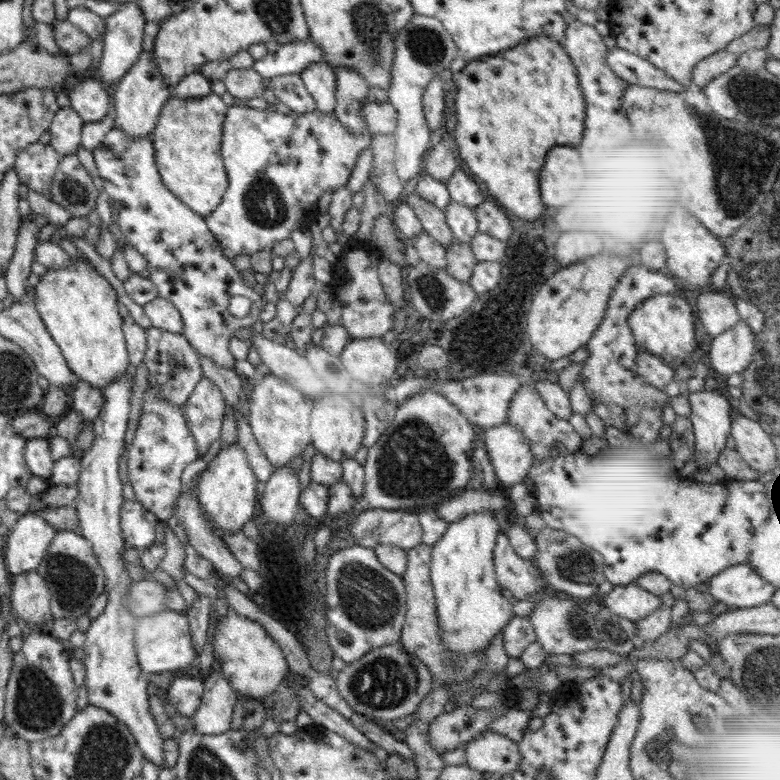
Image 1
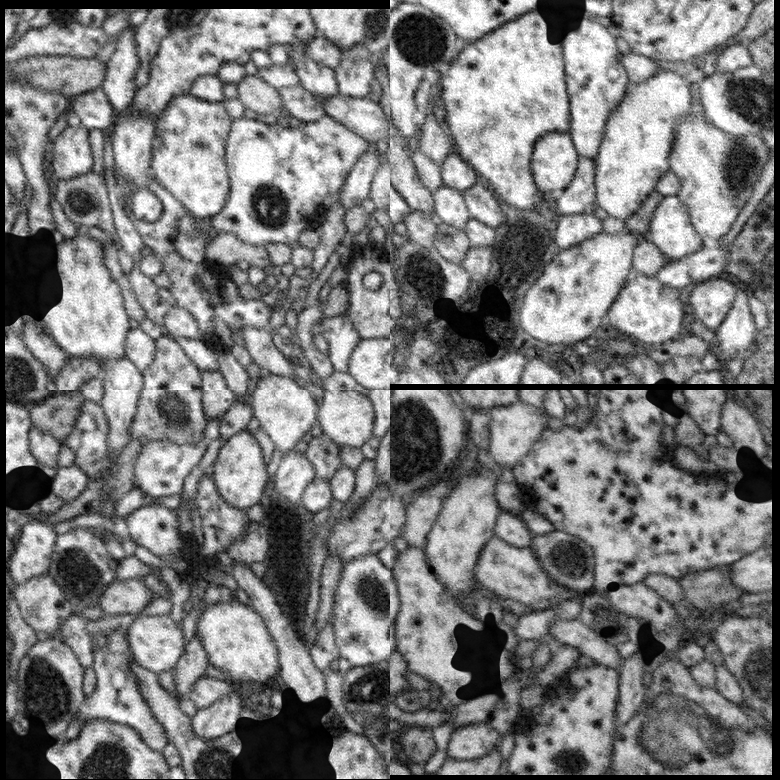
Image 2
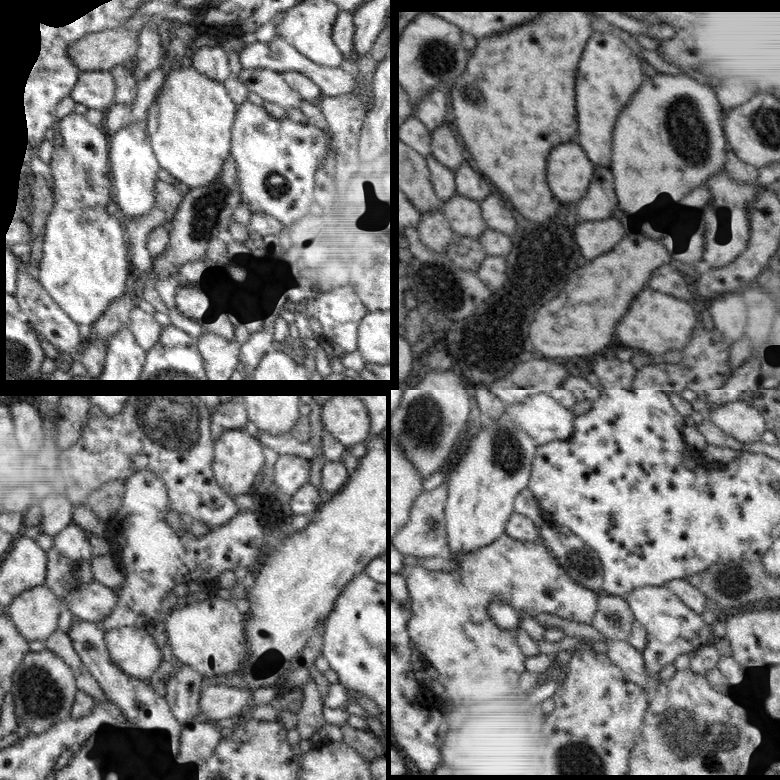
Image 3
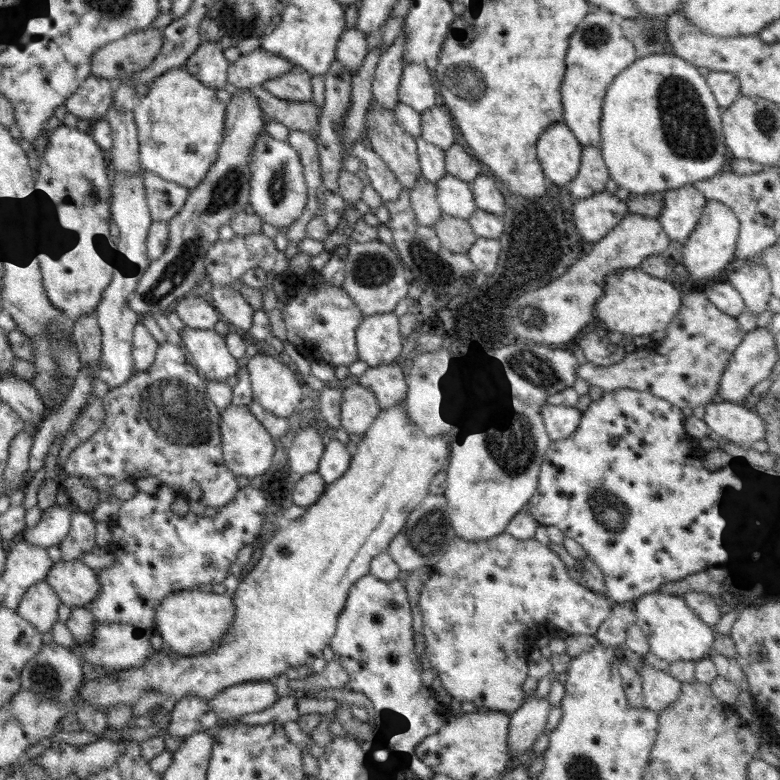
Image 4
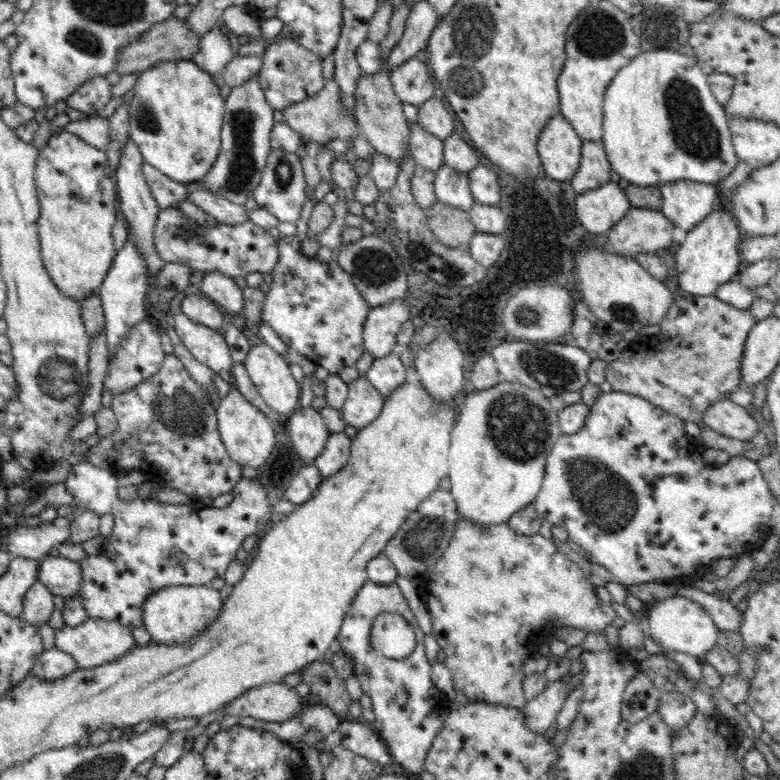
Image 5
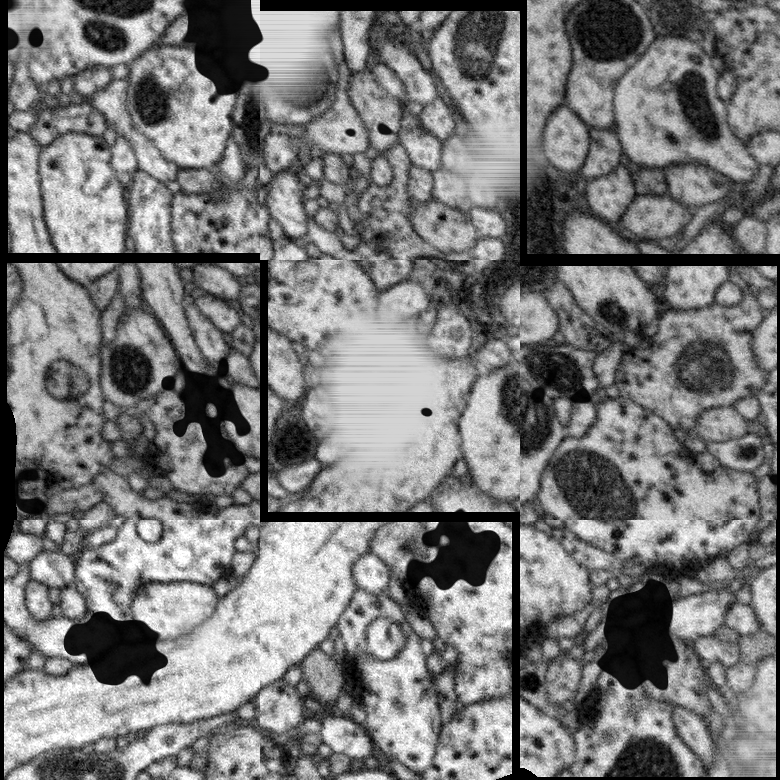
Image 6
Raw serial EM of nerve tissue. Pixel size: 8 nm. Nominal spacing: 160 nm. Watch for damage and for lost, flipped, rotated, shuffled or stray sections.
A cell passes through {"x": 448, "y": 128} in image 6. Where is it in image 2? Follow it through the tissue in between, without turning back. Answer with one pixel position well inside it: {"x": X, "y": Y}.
{"x": 433, "y": 144}

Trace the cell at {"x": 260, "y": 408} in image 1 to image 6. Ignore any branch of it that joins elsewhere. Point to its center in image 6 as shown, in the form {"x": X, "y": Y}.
{"x": 280, "y": 369}

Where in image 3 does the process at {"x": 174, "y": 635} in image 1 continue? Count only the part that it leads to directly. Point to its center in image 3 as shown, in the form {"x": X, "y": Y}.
{"x": 133, "y": 650}

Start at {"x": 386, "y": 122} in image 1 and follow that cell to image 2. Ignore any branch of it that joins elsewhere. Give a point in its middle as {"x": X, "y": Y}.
{"x": 364, "y": 116}

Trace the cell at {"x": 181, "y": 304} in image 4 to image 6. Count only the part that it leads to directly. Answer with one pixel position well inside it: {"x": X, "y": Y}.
{"x": 224, "y": 316}

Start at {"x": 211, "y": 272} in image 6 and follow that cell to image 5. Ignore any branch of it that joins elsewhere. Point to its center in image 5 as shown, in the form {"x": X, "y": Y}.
{"x": 222, "y": 290}

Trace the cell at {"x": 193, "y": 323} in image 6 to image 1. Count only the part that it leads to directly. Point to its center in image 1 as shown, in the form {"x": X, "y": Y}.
{"x": 205, "y": 410}

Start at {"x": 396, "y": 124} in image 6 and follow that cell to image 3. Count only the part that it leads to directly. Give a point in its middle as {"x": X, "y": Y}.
{"x": 408, "y": 169}

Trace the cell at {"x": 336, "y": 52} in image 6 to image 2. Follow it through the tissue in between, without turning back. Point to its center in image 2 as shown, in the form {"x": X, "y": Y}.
{"x": 261, "y": 97}

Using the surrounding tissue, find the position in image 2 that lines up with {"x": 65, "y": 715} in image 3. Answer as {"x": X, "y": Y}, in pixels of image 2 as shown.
{"x": 75, "y": 708}

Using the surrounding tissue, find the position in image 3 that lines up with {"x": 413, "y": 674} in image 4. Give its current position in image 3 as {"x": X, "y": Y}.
{"x": 414, "y": 669}

